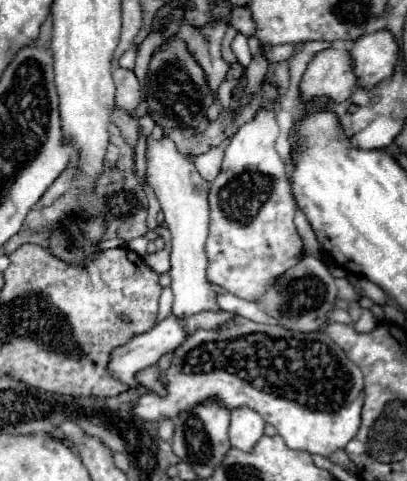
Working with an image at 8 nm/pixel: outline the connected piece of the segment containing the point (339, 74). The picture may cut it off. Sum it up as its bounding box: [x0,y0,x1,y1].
[301,48,357,102]

